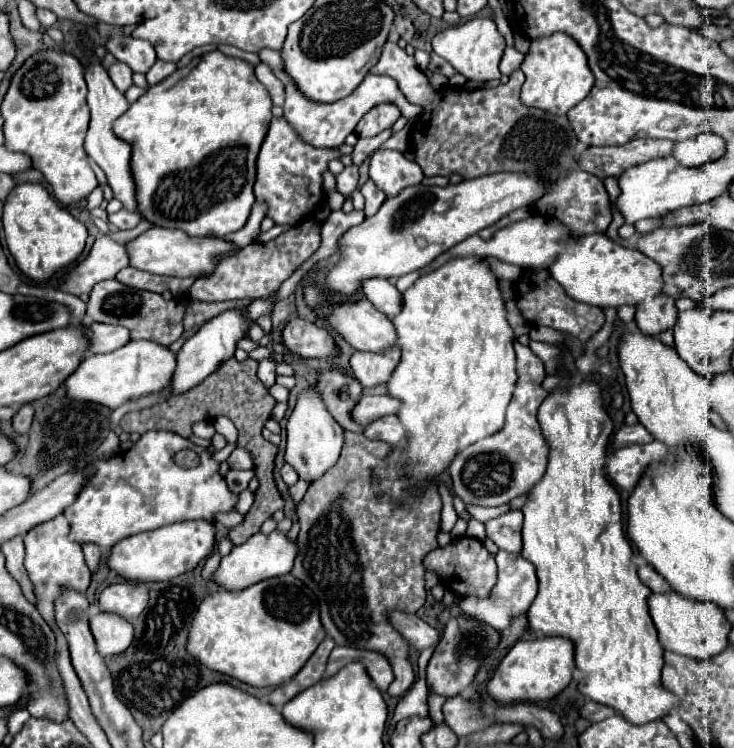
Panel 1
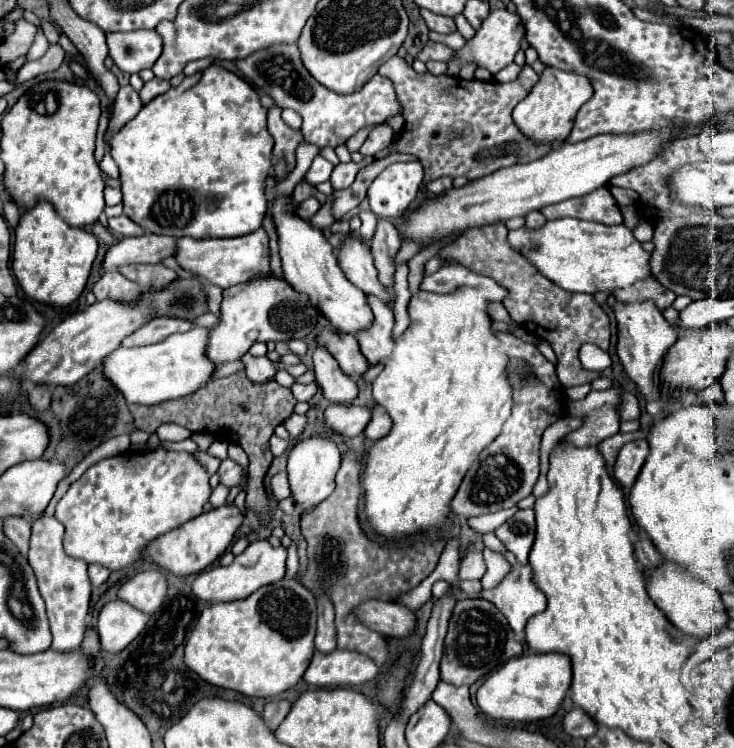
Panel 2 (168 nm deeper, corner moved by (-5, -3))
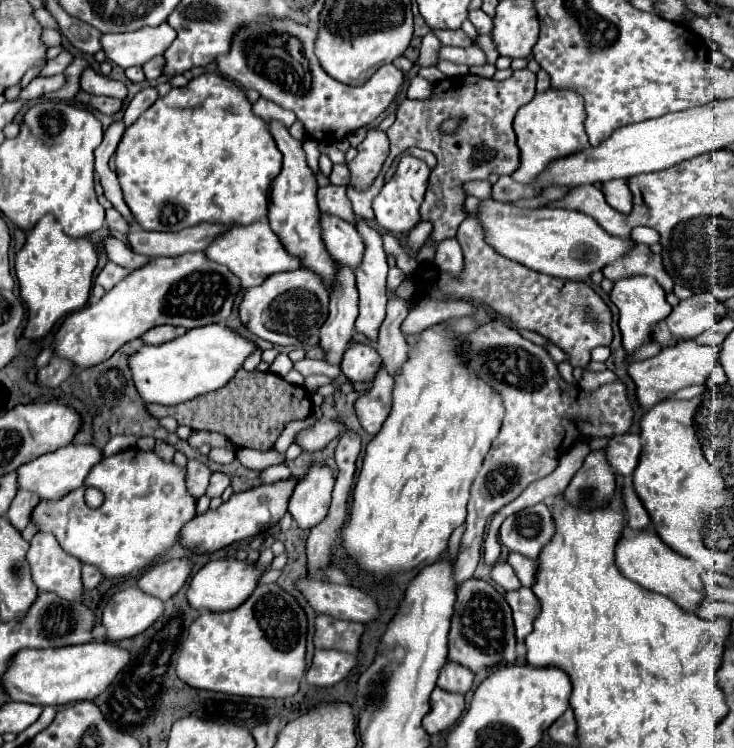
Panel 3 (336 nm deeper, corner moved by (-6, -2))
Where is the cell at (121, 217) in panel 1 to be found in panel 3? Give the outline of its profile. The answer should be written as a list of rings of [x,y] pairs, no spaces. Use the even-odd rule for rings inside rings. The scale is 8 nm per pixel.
[[[114,208],[106,210],[106,228],[110,232],[120,232],[120,234],[128,234],[128,230],[130,230],[130,226],[126,224],[126,220]]]

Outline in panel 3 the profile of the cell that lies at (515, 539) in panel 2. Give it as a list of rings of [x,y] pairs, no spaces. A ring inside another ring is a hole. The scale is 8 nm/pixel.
[[[546,504],[528,506],[508,516],[500,526],[500,542],[526,558],[536,558],[554,534],[554,518]]]

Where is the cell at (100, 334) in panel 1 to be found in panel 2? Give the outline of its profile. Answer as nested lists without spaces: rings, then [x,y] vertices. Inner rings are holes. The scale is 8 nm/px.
[[[155,317],[145,327],[135,329],[131,335],[123,339],[123,347],[139,347],[139,345],[153,345],[173,333],[185,333],[191,329],[191,323],[185,319],[175,317]]]

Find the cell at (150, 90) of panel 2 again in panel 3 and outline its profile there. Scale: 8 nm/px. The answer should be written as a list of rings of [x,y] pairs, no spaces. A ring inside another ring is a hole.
[[[144,88],[144,90],[140,90],[140,92],[132,98],[132,102],[128,104],[128,108],[126,108],[126,112],[124,112],[124,126],[128,128],[130,124],[134,124],[134,122],[138,120],[138,116],[140,116],[142,112],[146,112],[146,110],[156,102],[156,98],[158,98],[158,94],[156,94],[154,88]]]

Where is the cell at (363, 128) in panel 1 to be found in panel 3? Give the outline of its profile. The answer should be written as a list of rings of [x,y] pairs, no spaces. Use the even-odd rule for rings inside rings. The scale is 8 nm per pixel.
[[[370,128],[362,144],[358,144],[358,156],[348,162],[350,186],[354,190],[366,190],[376,180],[382,164],[388,156],[388,138],[382,130]]]

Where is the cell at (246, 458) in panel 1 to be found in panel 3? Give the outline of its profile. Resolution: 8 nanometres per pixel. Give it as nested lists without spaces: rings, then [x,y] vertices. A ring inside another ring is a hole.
[[[216,472],[210,476],[210,484],[208,484],[208,490],[206,490],[206,496],[208,498],[216,498],[216,496],[222,496],[222,492],[230,486],[230,478],[222,472]]]

